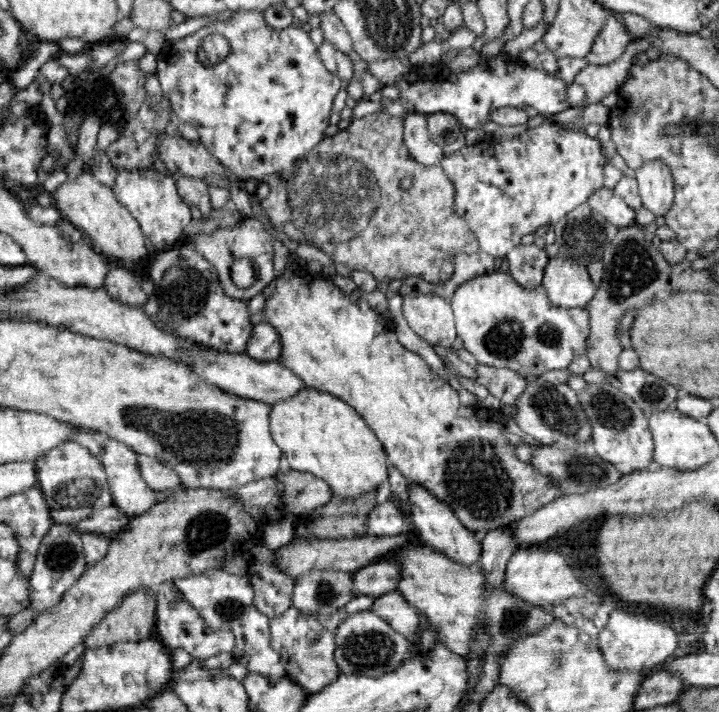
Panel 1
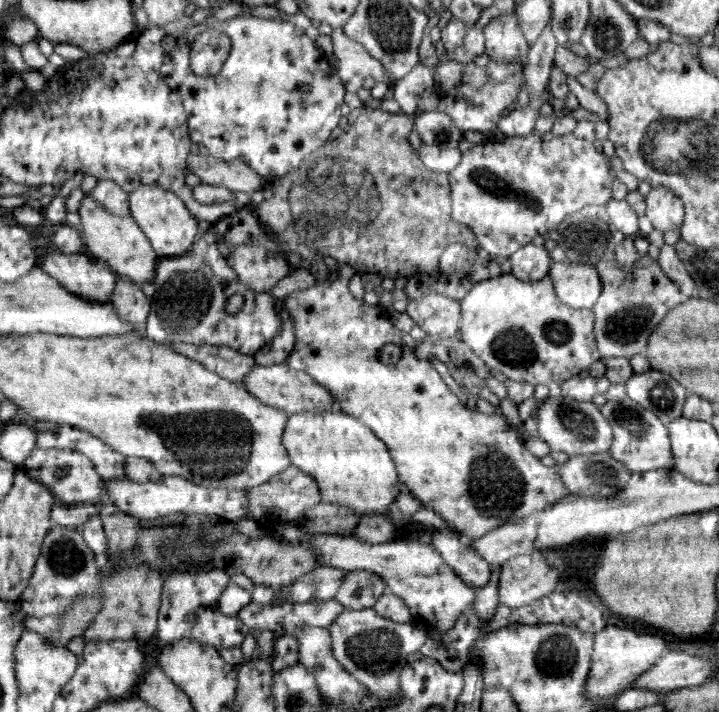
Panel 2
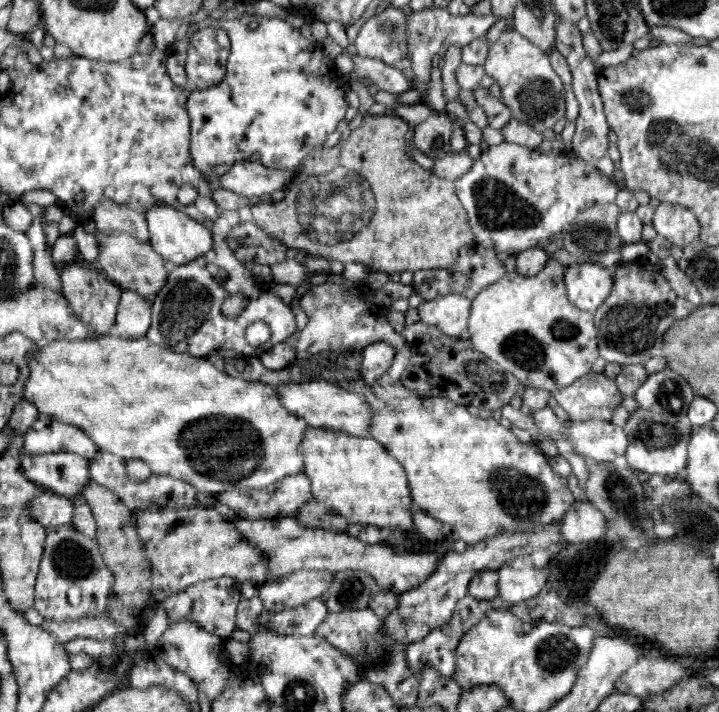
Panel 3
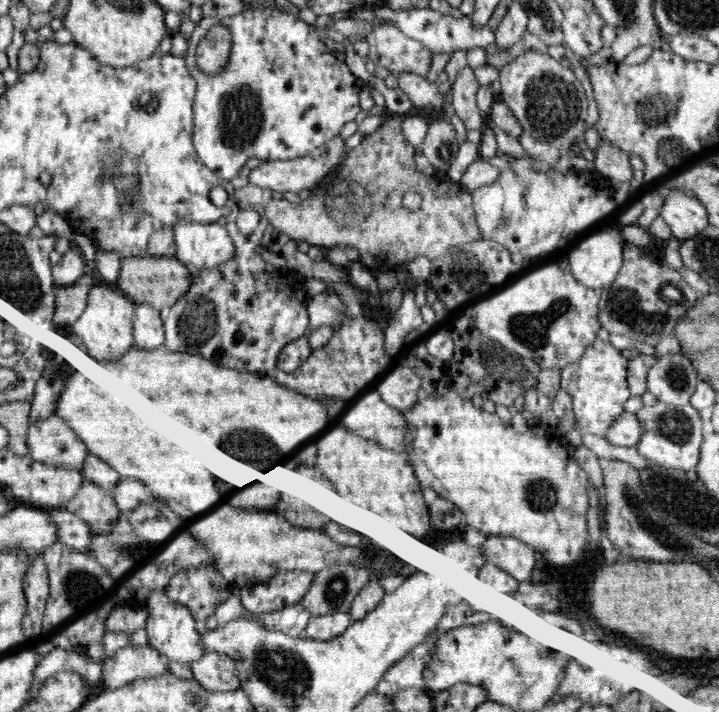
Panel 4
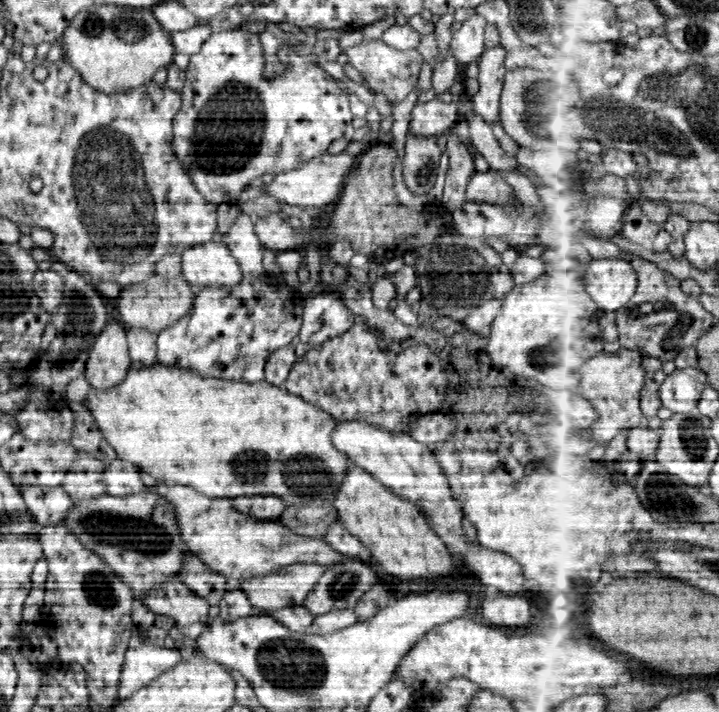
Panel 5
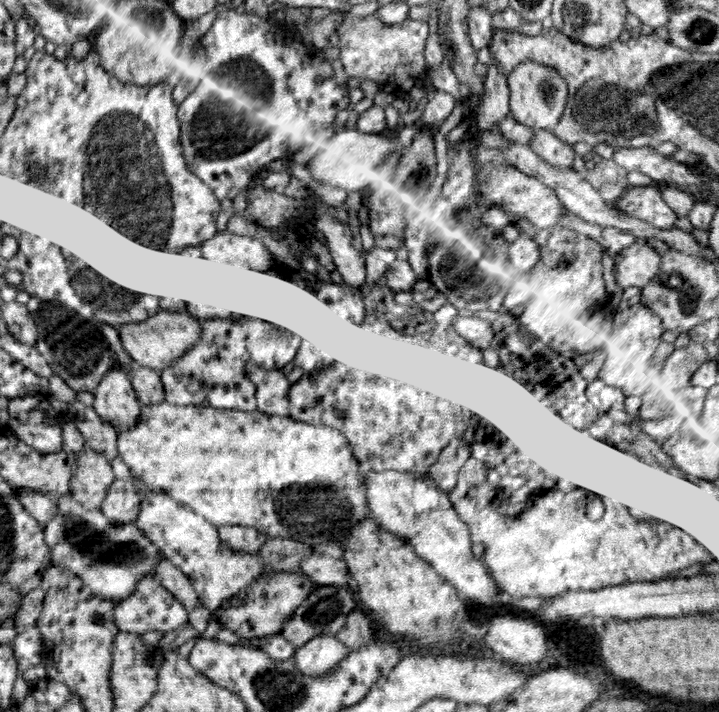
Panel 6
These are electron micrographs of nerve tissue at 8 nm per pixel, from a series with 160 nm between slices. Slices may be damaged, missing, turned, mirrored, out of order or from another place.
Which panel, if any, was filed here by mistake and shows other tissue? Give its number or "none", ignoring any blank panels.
none

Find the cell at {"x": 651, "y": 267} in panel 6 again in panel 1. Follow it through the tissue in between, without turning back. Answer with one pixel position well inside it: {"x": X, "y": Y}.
{"x": 568, "y": 284}

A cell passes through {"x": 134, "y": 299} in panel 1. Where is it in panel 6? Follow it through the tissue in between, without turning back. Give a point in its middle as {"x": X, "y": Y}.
{"x": 146, "y": 382}

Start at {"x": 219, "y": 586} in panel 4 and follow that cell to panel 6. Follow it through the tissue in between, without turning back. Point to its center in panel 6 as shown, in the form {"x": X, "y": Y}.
{"x": 175, "y": 582}

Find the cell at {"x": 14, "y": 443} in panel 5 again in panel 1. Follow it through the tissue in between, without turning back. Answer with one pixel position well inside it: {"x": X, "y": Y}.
{"x": 75, "y": 482}

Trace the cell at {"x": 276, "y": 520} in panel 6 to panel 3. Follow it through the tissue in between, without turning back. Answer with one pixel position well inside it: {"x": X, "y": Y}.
{"x": 188, "y": 419}

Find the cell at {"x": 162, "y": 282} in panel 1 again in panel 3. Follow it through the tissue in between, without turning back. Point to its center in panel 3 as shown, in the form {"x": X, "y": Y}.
{"x": 187, "y": 314}

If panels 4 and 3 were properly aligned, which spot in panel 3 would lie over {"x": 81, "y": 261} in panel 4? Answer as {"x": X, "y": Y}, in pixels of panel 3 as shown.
{"x": 73, "y": 260}

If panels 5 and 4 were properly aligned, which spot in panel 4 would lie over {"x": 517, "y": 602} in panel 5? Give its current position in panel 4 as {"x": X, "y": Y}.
{"x": 518, "y": 581}

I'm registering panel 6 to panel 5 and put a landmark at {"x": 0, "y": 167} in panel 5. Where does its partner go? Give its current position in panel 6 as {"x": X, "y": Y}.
{"x": 14, "y": 158}

